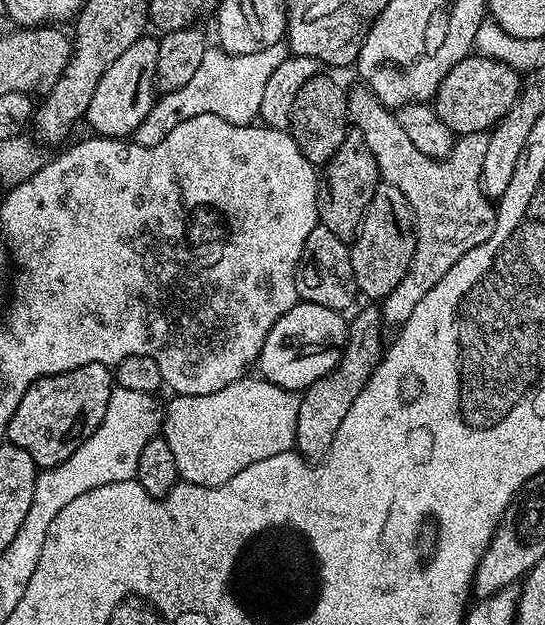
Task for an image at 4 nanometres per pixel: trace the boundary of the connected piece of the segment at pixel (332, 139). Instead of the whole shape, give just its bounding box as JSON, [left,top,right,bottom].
[288,73,348,167]

